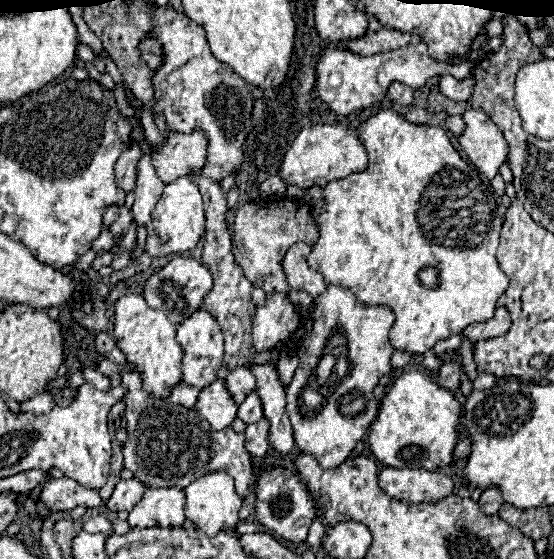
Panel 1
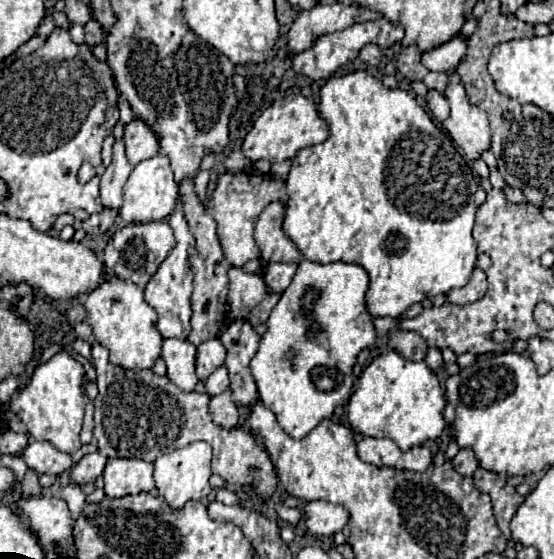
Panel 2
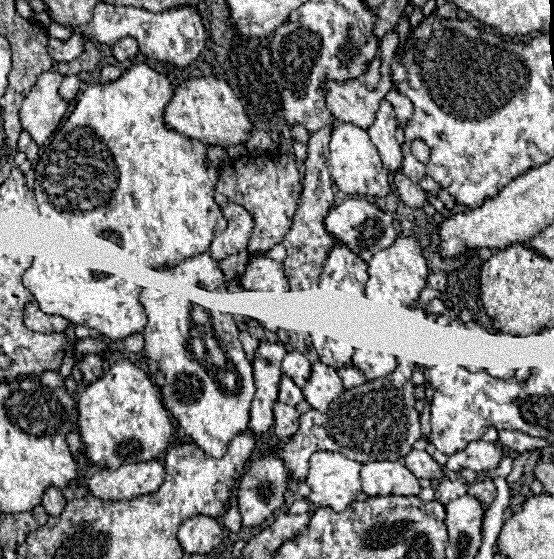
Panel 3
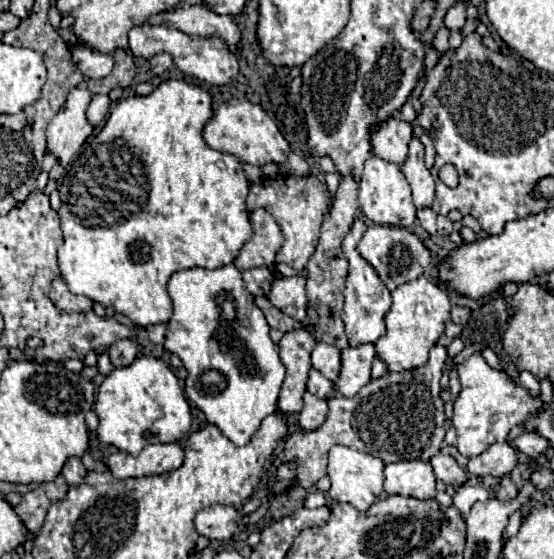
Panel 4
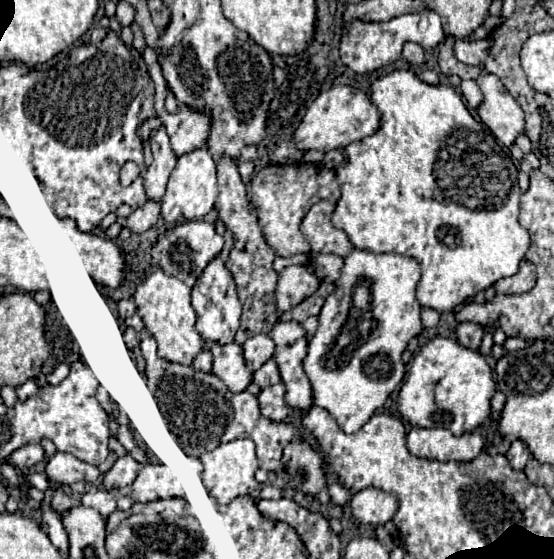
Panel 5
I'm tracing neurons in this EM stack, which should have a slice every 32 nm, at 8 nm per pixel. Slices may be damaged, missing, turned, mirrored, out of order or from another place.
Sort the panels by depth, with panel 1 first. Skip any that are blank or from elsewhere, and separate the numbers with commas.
1, 3, 5, 4, 2

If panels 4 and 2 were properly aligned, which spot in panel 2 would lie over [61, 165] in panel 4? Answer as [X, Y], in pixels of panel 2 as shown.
[473, 158]

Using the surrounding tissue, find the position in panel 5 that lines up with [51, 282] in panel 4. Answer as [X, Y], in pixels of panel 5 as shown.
[536, 262]

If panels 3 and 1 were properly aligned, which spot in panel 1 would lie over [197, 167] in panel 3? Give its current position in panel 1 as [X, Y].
[333, 204]

